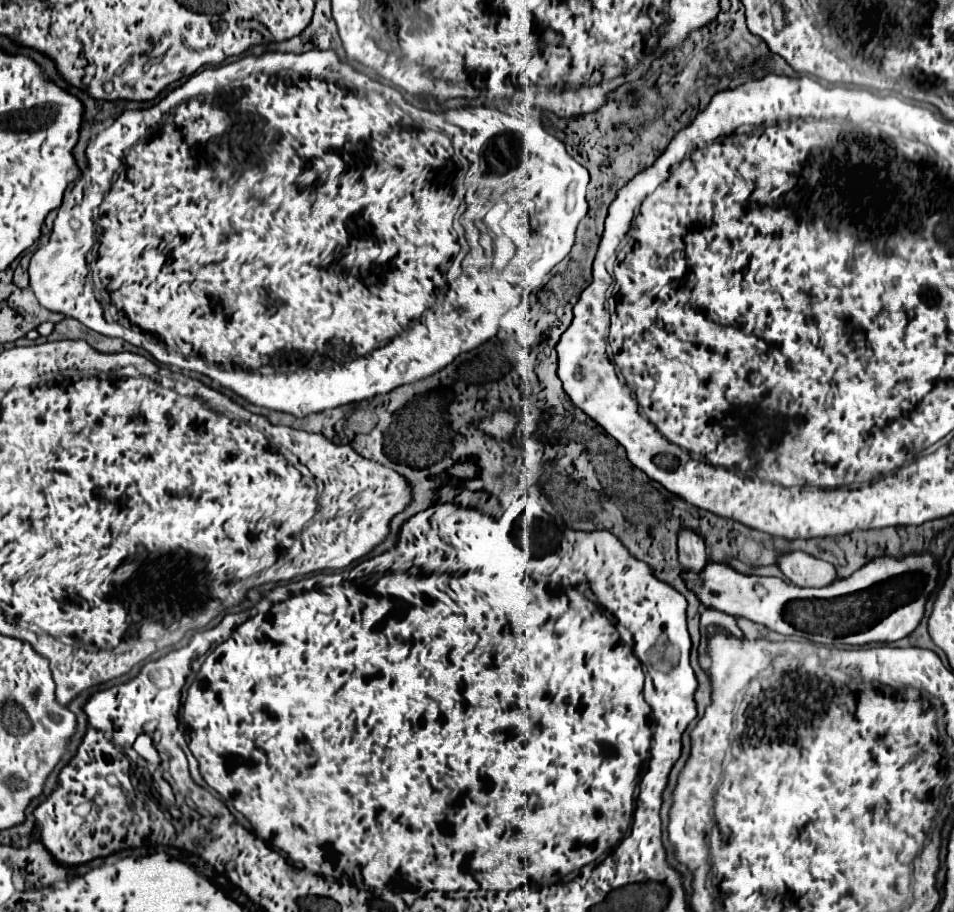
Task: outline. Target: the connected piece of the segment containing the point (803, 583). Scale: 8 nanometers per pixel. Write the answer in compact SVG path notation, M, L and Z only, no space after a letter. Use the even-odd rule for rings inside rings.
M787 552L779 556L779 568L795 586L801 588L821 588L837 580L833 564L813 558L805 552Z

